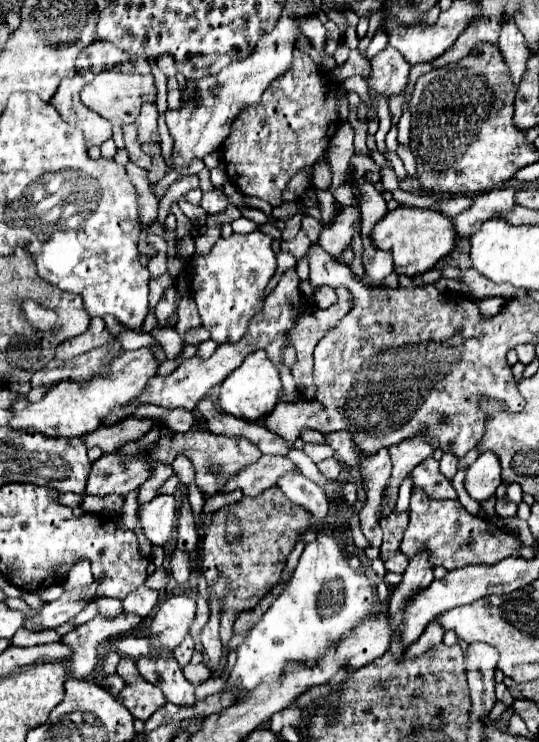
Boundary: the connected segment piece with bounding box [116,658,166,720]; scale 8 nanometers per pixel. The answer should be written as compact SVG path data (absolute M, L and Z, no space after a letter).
M122 658L116 666L116 674L126 684L124 690L118 694L118 698L136 720L148 720L158 708L166 704L160 688L148 684L140 676L140 672L136 672L136 664L132 658Z

